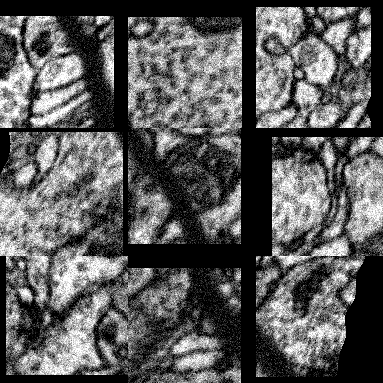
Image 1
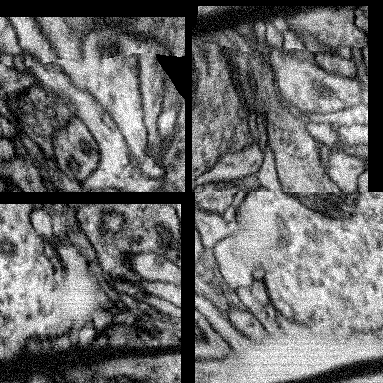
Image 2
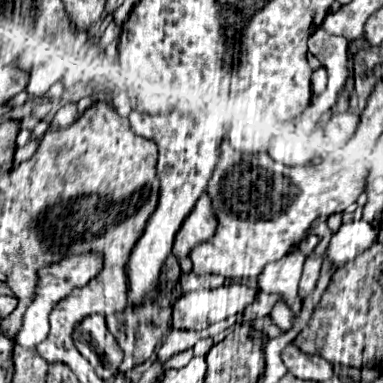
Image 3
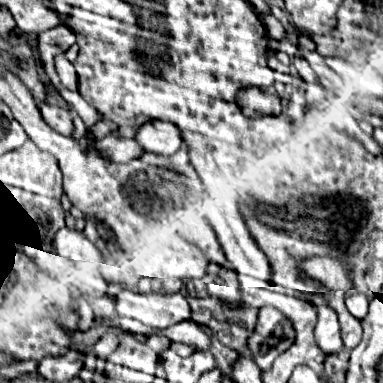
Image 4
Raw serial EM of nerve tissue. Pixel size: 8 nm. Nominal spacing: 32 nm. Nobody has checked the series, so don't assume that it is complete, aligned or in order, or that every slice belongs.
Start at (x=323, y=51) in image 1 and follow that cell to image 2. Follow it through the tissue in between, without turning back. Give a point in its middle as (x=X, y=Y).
(x=234, y=257)

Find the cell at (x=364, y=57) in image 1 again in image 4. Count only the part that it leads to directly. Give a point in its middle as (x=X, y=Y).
(x=0, y=20)

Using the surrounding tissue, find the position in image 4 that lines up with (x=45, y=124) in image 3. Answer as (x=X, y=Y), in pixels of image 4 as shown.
(x=362, y=126)

